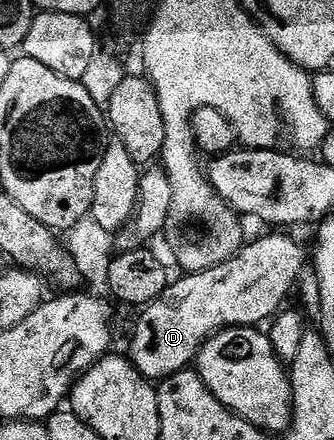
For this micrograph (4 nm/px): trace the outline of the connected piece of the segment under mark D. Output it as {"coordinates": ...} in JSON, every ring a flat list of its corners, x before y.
{"coordinates":[[270,233,250,244,245,244,233,258,200,274,181,276,166,287,156,301,143,308,132,339,128,357,134,367,151,381,161,381,178,371,189,368,196,360,201,347,213,335,230,327,251,327,269,322,284,306,305,265,308,253,286,233]]}

